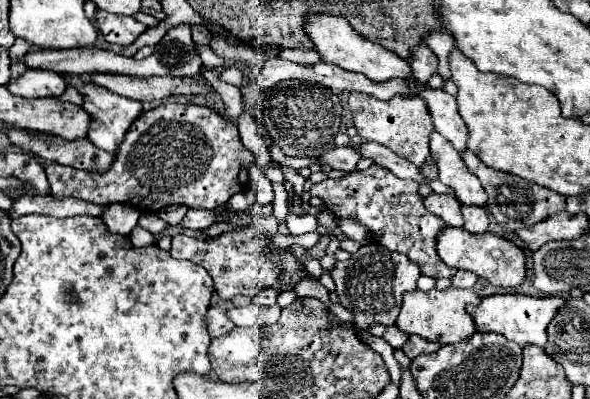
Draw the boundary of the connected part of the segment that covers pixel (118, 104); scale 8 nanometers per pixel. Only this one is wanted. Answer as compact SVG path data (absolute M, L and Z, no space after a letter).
M65 75L63 79L67 81L67 85L75 87L83 95L83 105L81 107L91 117L87 139L91 139L91 143L95 143L95 147L105 149L109 153L115 153L119 143L123 141L123 135L127 133L127 127L131 127L135 117L139 117L139 113L143 111L141 103L133 101L133 99L127 99L127 97L119 97L119 95L115 95L115 93L107 91L105 87L95 85L95 83L85 83L85 81L79 79L79 75Z

